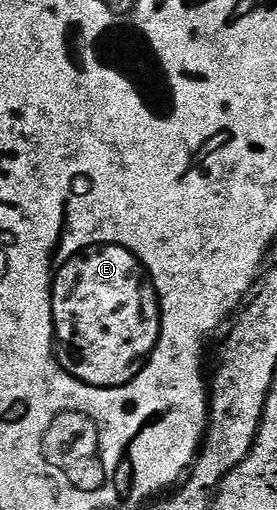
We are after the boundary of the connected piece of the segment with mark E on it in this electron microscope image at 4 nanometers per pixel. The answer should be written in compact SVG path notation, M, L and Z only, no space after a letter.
M117 238L112 241L92 239L89 244L75 247L50 266L52 281L49 319L49 349L52 358L70 374L86 376L86 382L98 384L136 384L140 376L160 352L165 341L165 304L154 266L143 260L135 248L123 245Z

